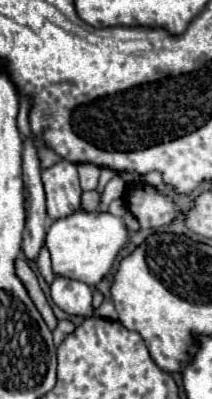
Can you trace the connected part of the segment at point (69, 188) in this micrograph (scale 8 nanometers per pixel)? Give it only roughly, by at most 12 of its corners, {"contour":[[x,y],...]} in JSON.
{"contour":[[76,164],[42,172],[52,220],[80,210]]}

